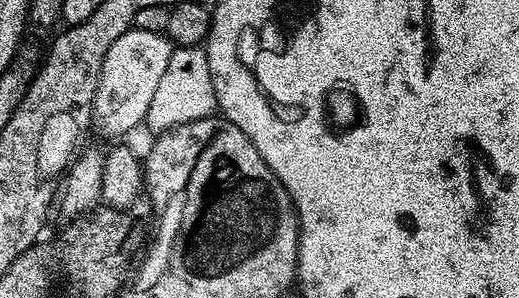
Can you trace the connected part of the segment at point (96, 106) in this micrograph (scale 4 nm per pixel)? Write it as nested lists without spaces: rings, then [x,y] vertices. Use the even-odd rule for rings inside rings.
[[[131,27],[127,30],[127,34],[119,34],[111,50],[107,50],[107,58],[103,58],[103,66],[93,99],[92,127],[94,129],[97,127],[105,136],[121,136],[132,128],[142,127],[147,110],[151,106],[151,98],[155,98],[155,89],[167,70],[167,62],[171,62],[174,47],[173,41],[165,32],[152,32]]]

